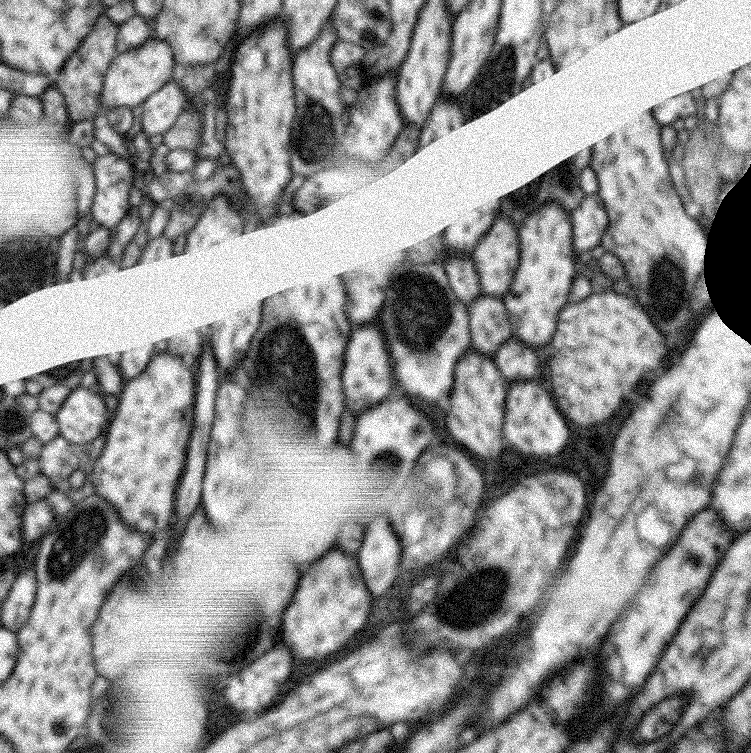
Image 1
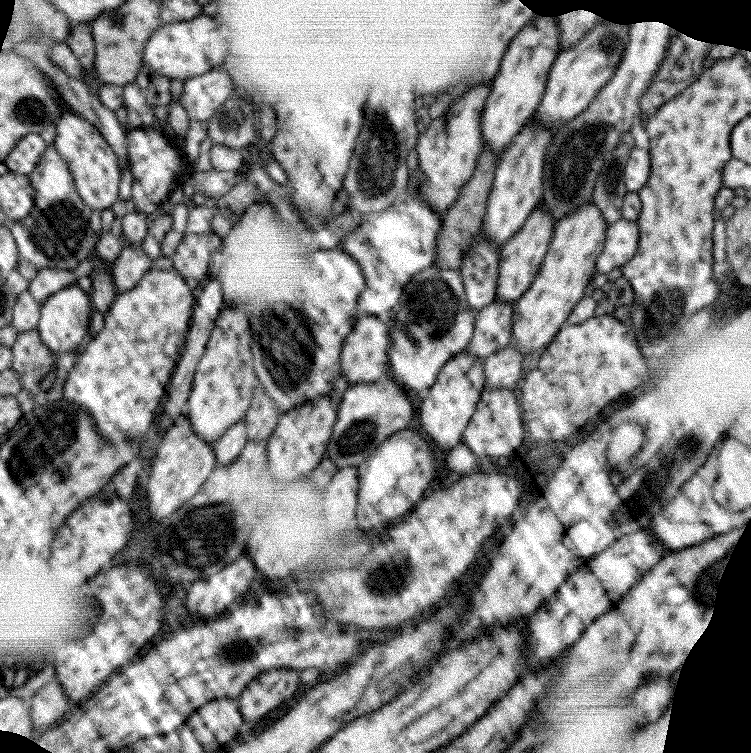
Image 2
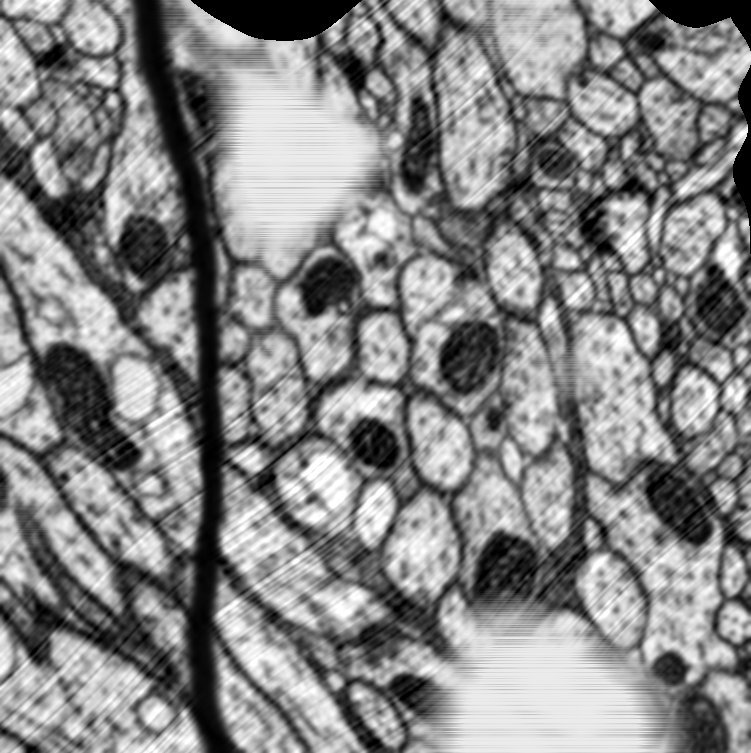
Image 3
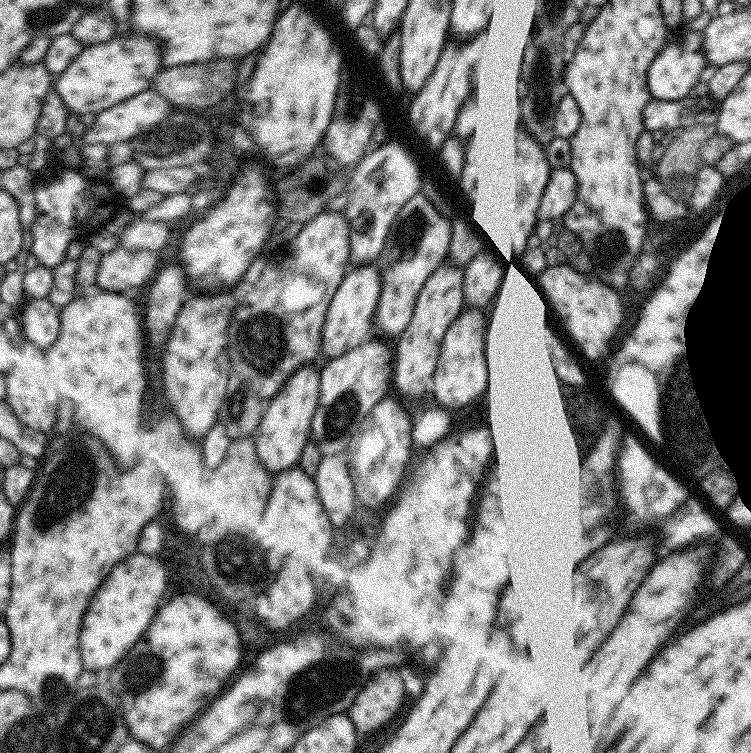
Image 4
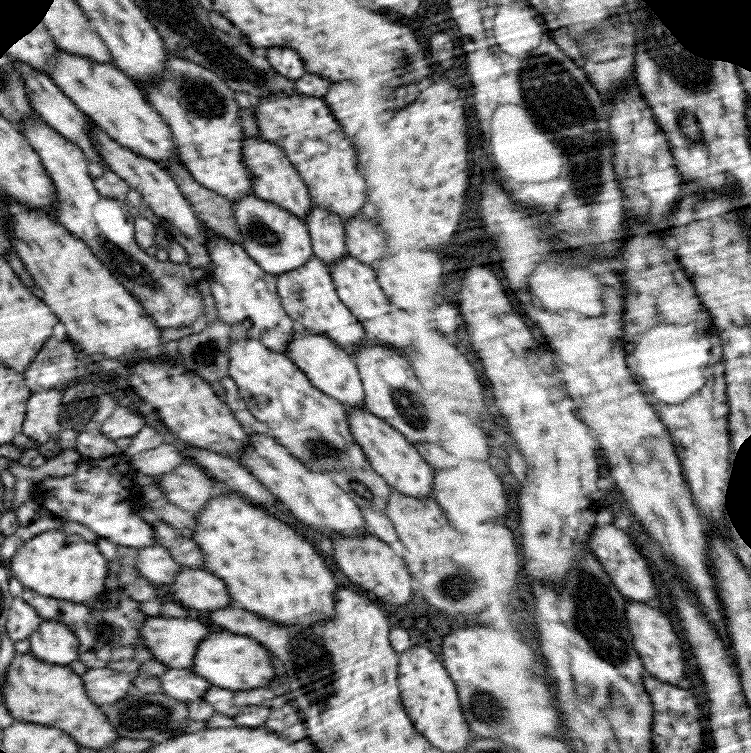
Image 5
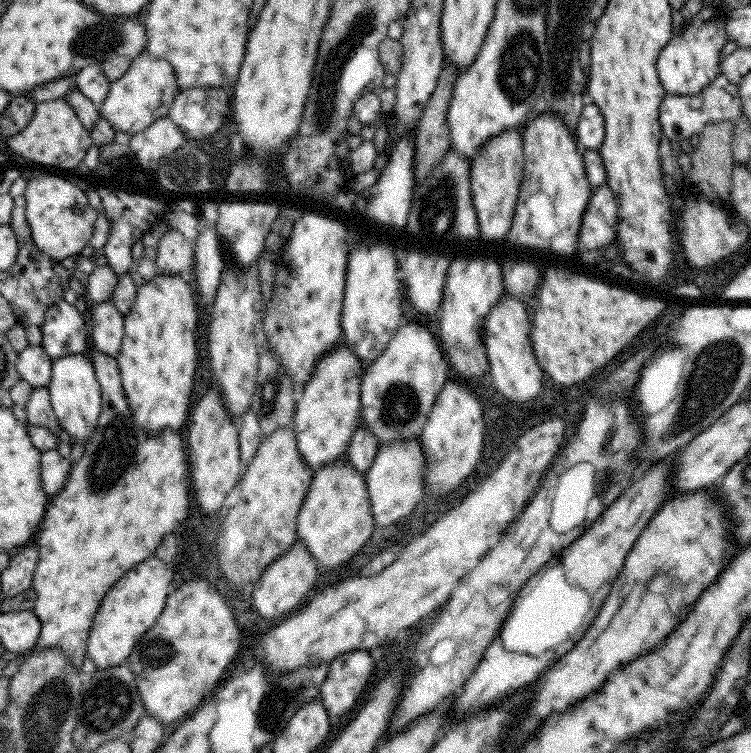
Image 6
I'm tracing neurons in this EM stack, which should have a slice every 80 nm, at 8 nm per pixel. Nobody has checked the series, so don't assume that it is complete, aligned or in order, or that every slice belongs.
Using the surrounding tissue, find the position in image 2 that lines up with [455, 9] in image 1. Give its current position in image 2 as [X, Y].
[553, 54]

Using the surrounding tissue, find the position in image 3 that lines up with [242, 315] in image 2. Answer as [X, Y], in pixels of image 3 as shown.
[518, 341]

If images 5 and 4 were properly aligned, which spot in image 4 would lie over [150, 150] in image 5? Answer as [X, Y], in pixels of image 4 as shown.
[412, 53]

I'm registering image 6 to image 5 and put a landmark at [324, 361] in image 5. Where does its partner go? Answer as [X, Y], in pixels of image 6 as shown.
[371, 304]

